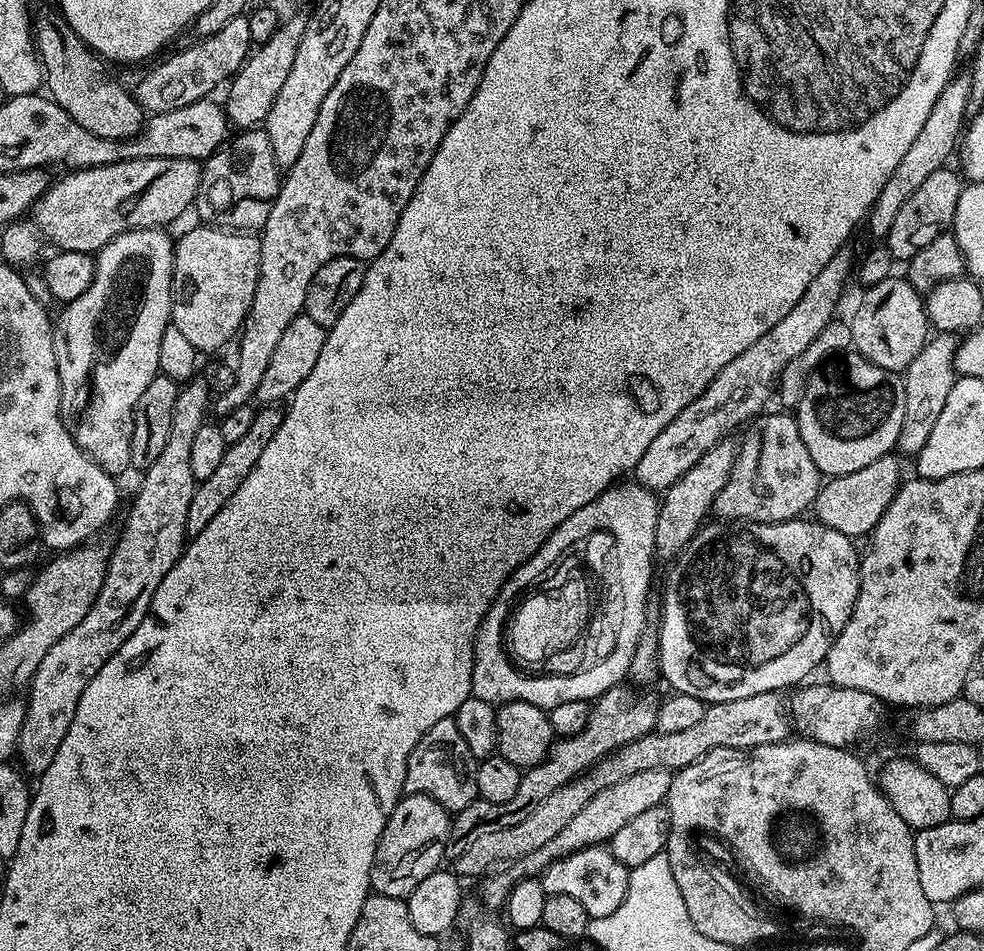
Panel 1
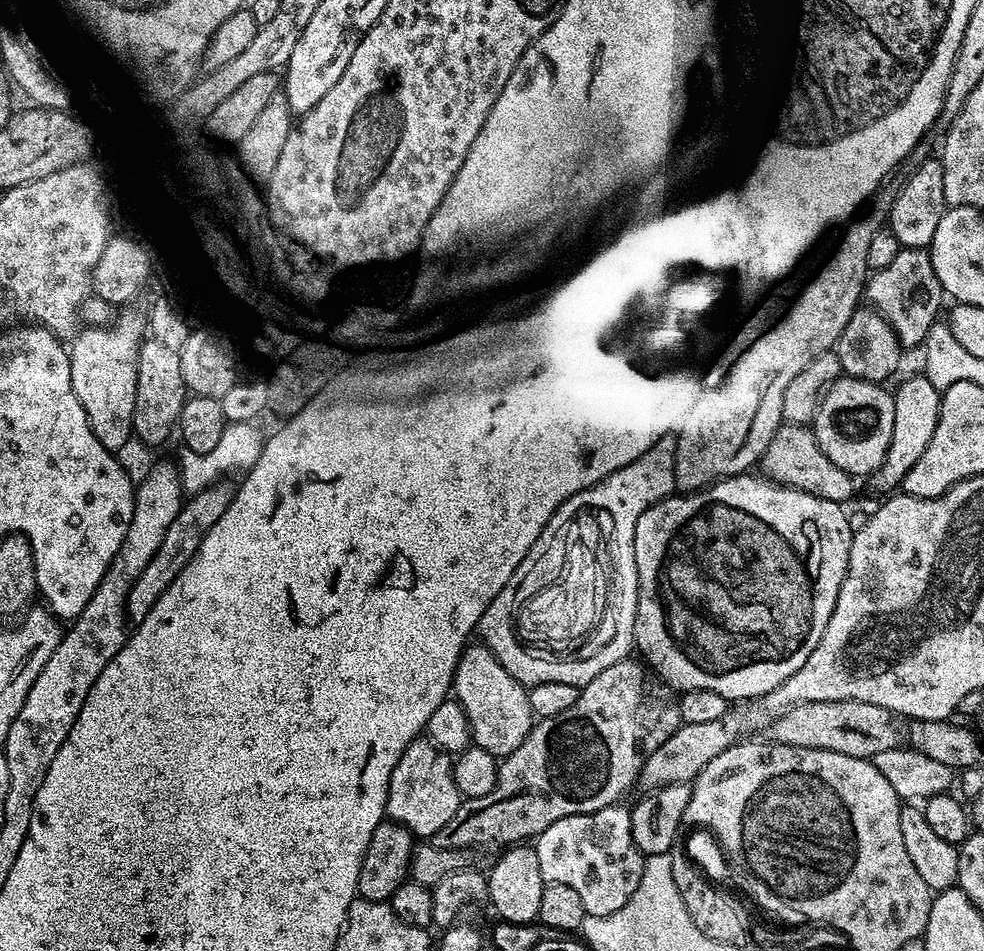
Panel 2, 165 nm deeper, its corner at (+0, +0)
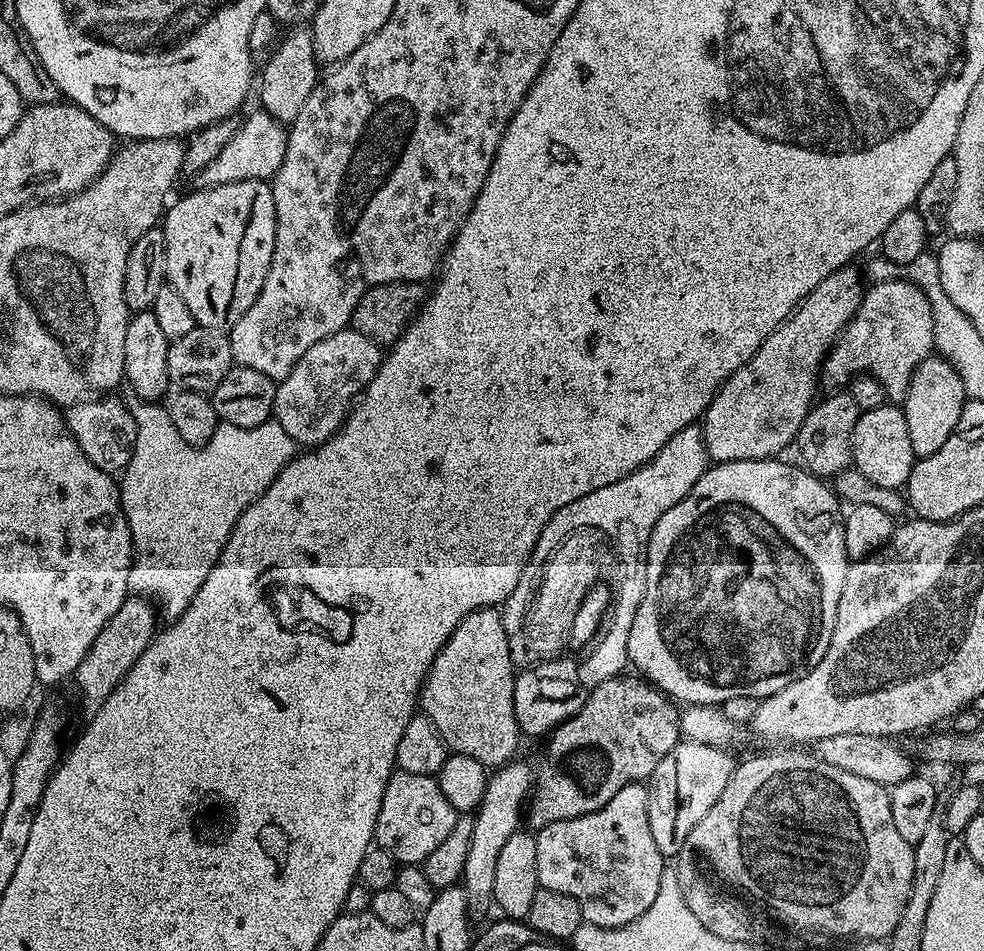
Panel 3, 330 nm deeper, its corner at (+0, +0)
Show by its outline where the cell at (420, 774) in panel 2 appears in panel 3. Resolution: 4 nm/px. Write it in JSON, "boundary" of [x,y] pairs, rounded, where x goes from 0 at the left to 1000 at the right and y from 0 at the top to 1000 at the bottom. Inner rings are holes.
{"boundary":[[[402,810],[388,835],[380,887],[392,894],[408,910],[430,910],[432,902],[441,898],[441,893],[453,882],[453,877],[461,873],[464,861],[465,856],[457,843],[453,843],[453,835],[449,835],[444,817]]]}

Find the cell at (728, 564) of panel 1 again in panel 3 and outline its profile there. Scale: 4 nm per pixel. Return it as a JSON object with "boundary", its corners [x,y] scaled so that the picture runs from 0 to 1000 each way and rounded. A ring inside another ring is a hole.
{"boundary":[[[786,482],[725,487],[709,503],[699,523],[681,532],[681,536],[669,545],[661,562],[657,587],[657,620],[652,625],[648,646],[644,646],[644,658],[640,658],[638,693],[641,701],[652,709],[653,714],[666,719],[676,732],[692,741],[732,742],[747,732],[782,732],[803,721],[803,717],[815,713],[824,702],[831,700],[835,688],[839,688],[839,679],[843,679],[843,667],[848,667],[848,654],[852,646],[852,629],[856,625],[856,612],[860,612],[860,599],[864,592],[858,569],[859,539],[849,516],[842,510],[840,513],[837,510],[840,508],[834,502],[826,501],[808,487],[796,488],[795,485]]]}

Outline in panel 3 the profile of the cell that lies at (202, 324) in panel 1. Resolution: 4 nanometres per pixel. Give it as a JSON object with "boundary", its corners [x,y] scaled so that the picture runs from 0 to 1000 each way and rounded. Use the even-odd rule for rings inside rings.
{"boundary":[[[266,189],[200,199],[165,228],[170,298],[181,305],[202,344],[235,347],[258,322],[274,284],[280,249],[278,204],[275,192]]]}

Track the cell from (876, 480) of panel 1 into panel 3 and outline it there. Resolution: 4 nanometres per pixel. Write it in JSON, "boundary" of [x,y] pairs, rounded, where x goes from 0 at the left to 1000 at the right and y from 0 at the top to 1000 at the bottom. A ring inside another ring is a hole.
{"boundary":[[[948,372],[935,382],[933,389],[929,389],[923,413],[917,423],[921,448],[925,452],[925,469],[929,469],[932,482],[957,473],[961,461],[970,456],[974,440],[978,440],[981,424],[978,397],[974,393],[972,384],[954,372]]]}

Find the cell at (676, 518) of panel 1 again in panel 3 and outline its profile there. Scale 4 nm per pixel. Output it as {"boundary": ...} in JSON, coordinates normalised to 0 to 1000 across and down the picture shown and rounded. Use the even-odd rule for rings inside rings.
{"boundary":[[[863,280],[848,284],[843,292],[831,297],[831,301],[827,301],[825,308],[810,322],[808,328],[797,335],[795,343],[791,343],[791,347],[787,347],[787,351],[783,351],[783,355],[778,355],[774,364],[770,364],[762,381],[754,384],[728,411],[713,438],[715,468],[721,485],[737,488],[751,484],[784,484],[792,481],[793,474],[808,464],[811,452],[827,424],[825,415],[829,412],[829,400],[831,404],[837,377],[841,375],[841,370],[854,354],[854,349],[864,339],[876,318],[880,298],[878,299],[879,291],[876,286],[875,290],[870,280]]]}

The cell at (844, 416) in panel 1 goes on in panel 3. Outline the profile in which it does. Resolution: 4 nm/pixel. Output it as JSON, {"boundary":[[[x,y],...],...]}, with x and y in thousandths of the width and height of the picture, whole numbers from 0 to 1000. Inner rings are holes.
{"boundary":[[[900,423],[888,431],[875,432],[872,444],[868,448],[868,461],[866,462],[866,488],[871,496],[880,498],[880,503],[884,503],[884,507],[889,507],[891,511],[915,515],[922,510],[925,494],[931,489],[932,483],[929,469],[925,469],[925,452],[921,448],[918,428]]]}

